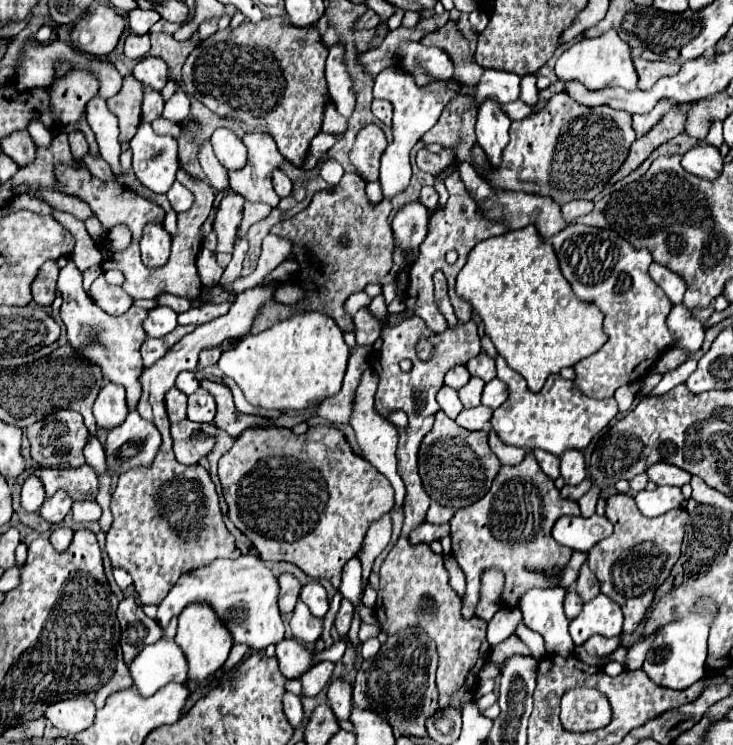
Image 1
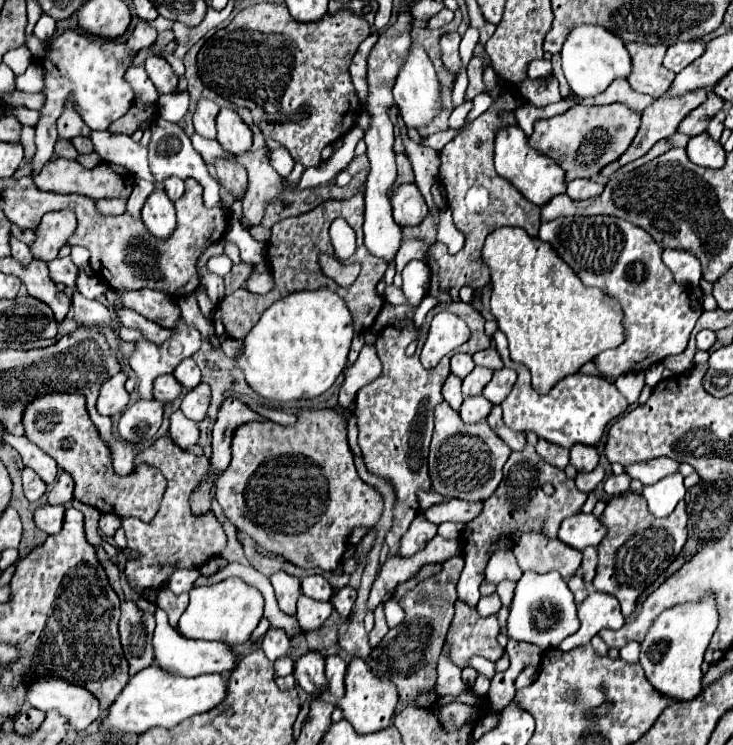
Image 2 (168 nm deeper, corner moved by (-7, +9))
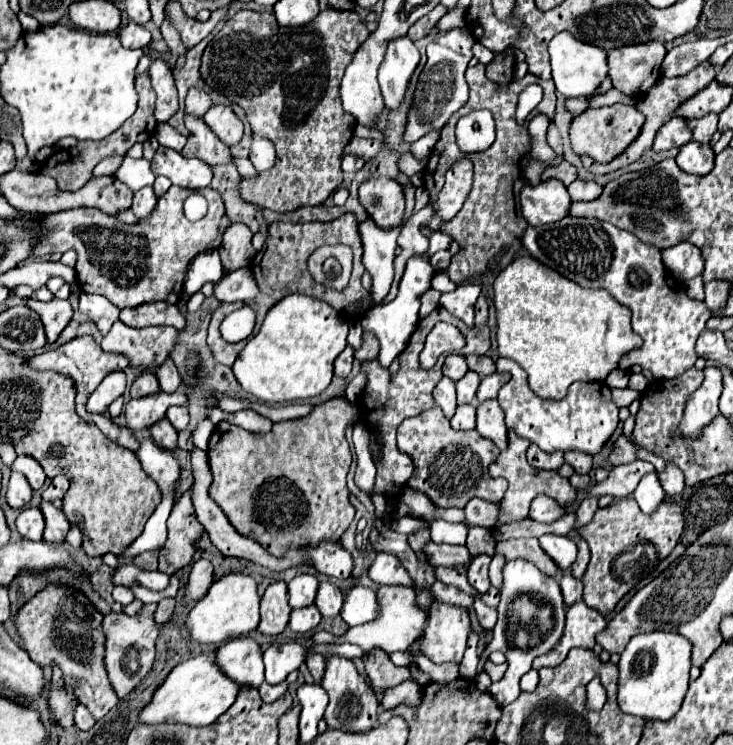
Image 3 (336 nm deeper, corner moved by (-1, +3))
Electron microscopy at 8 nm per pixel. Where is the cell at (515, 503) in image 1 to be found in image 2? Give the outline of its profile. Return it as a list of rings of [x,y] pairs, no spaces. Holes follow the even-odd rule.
[[[526,433],[526,447],[518,453],[512,453],[504,465],[504,479],[498,485],[496,493],[484,501],[482,513],[474,517],[474,521],[464,523],[460,543],[462,543],[462,557],[466,561],[462,577],[460,577],[460,601],[470,607],[476,607],[480,599],[480,585],[484,581],[484,565],[488,563],[490,555],[498,549],[512,549],[524,531],[538,531],[550,539],[558,537],[558,525],[562,519],[580,513],[582,505],[586,503],[586,493],[578,491],[574,481],[564,475],[564,471],[554,469],[536,453],[538,437],[534,433]],[[542,483],[554,485],[554,495],[546,495],[542,491]]]

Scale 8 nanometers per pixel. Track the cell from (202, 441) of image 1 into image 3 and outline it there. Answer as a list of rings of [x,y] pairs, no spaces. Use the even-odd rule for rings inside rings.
[[[160,419],[160,423],[154,423],[148,431],[150,431],[150,435],[152,435],[152,441],[154,441],[158,447],[168,449],[168,451],[176,449],[176,437],[178,437],[178,433],[176,433],[176,429],[168,423],[168,419]]]

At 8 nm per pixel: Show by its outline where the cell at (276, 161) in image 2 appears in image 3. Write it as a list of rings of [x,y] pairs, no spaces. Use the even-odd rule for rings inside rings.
[[[252,133],[252,145],[250,145],[250,161],[256,167],[256,171],[268,171],[274,161],[276,161],[276,153],[274,153],[274,145],[268,139],[262,139],[260,135]]]

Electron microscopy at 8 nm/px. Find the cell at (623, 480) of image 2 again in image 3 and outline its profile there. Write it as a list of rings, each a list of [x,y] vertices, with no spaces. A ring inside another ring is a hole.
[[[586,497],[578,511],[576,511],[576,523],[574,523],[574,531],[578,531],[578,527],[584,527],[586,523],[590,523],[594,511],[598,509],[598,497]]]

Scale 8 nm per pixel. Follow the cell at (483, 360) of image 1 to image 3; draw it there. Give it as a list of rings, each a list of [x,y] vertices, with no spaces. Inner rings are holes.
[[[468,355],[466,361],[468,361],[468,367],[472,371],[476,371],[478,375],[482,375],[482,377],[486,377],[486,375],[496,371],[496,365],[488,355]]]

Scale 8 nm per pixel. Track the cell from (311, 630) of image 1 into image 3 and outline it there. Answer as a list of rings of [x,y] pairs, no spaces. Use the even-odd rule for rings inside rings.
[[[308,605],[308,607],[294,609],[294,611],[292,611],[288,627],[290,627],[294,633],[306,633],[306,631],[312,631],[312,629],[320,623],[320,619],[322,619],[322,615],[320,615],[320,611],[316,609],[316,605]]]

